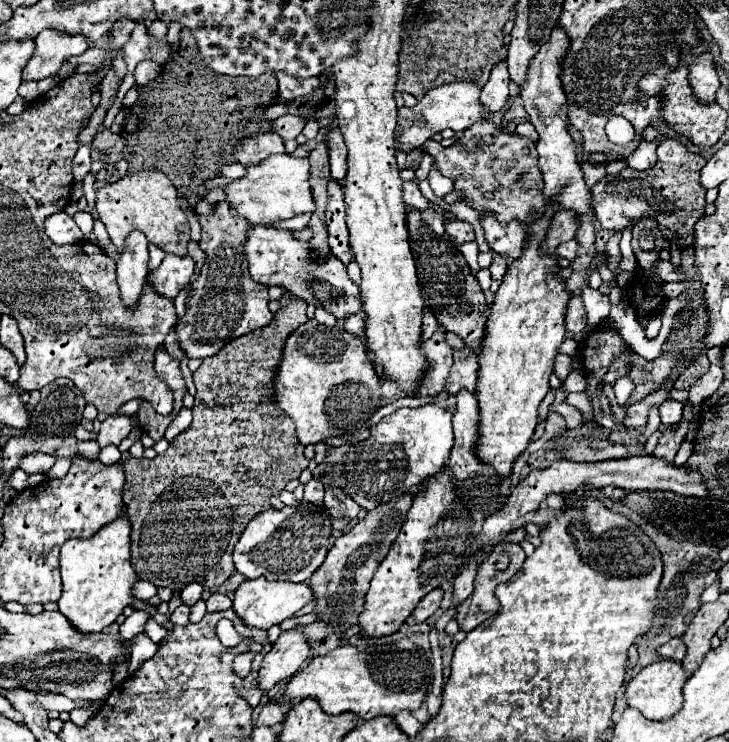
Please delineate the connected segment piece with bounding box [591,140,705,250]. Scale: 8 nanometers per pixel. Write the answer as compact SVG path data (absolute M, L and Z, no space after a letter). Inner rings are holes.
M665 140L659 144L659 162L647 172L623 168L615 176L601 178L593 188L593 210L599 224L605 230L625 230L633 226L641 216L649 216L659 222L659 230L667 242L675 240L683 250L693 244L693 226L705 212L705 188L699 184L705 158L691 154L677 140Z

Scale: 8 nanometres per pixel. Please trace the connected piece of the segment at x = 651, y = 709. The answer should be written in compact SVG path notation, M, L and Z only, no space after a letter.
M659 660L649 664L647 668L643 668L629 684L625 690L627 696L627 704L631 708L637 708L639 712L645 714L645 718L649 720L667 720L671 718L681 706L683 706L683 684L687 682L683 666L679 662L673 660Z

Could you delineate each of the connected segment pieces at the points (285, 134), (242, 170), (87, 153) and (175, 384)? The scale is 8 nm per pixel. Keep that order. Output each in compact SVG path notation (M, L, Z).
M285 114L281 118L277 118L273 122L273 130L283 138L283 140L293 140L301 134L303 126L305 126L305 118L303 116L291 116L291 114Z
M229 164L229 166L223 166L221 174L227 178L243 178L247 174L247 168L243 164Z
M91 144L79 147L72 162L73 177L76 182L82 182L91 169Z
M165 346L157 348L155 372L163 382L167 382L173 388L173 392L175 392L175 412L179 412L183 408L183 396L187 394L187 386L185 386L181 370L179 370L179 362L169 356Z

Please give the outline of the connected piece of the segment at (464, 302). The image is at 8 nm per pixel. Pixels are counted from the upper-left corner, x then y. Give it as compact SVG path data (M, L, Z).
M407 208L409 212L409 240L413 244L413 258L417 264L421 294L425 300L425 308L429 308L439 324L447 328L447 332L455 332L463 338L463 342L469 348L479 348L485 336L485 322L487 322L487 304L483 290L477 282L477 278L471 274L463 254L457 246L451 244L451 240L443 234L437 236L433 230L429 232L429 226L421 222L421 212L415 208Z

